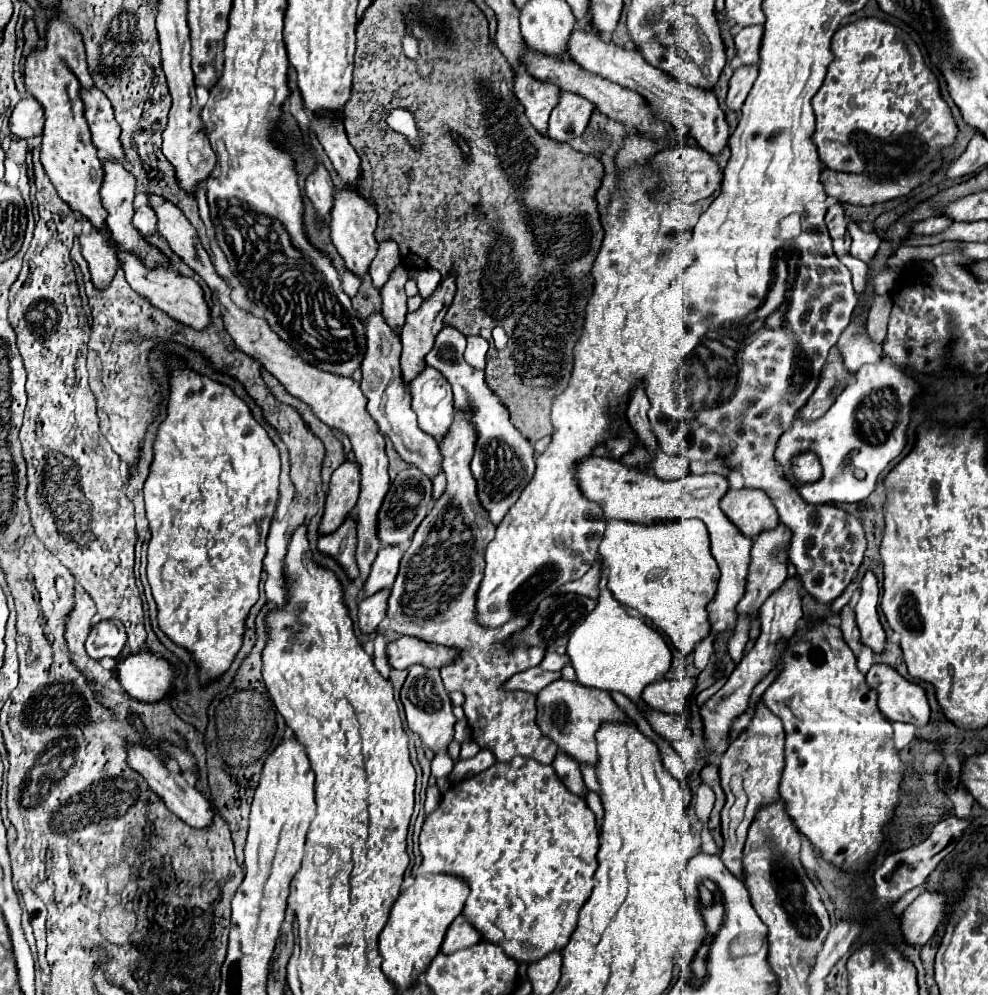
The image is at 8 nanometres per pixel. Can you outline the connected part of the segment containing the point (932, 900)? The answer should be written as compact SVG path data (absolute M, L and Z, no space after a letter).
M922 892L902 914L900 930L908 946L922 948L936 932L938 924L946 920L946 898L934 892Z

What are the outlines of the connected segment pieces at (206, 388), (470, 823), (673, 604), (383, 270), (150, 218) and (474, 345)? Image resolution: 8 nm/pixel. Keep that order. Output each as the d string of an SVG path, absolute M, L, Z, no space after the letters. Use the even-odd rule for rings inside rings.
M176 356L168 358L168 364L172 366L172 392L168 402L168 414L166 420L158 428L158 436L154 442L154 462L150 466L150 476L144 484L144 500L146 500L146 516L150 522L152 540L148 544L148 584L152 590L152 596L158 606L158 626L160 630L180 648L188 650L192 660L198 666L198 680L202 686L218 680L234 662L238 650L242 648L244 630L246 630L246 618L250 614L250 608L258 600L258 584L262 574L262 560L266 556L266 538L270 530L270 522L276 510L276 502L280 496L278 490L278 476L280 476L280 454L274 442L268 438L266 430L252 418L248 406L224 384L218 384L214 380L204 380L202 376L190 372L188 368L182 368L180 360Z
M516 756L510 762L496 762L482 774L450 784L440 806L422 824L420 854L420 870L424 874L444 872L468 880L470 896L462 914L476 926L484 940L500 944L520 964L564 948L572 936L578 912L590 898L594 886L598 828L586 800L572 794L552 766ZM522 942L528 942L530 950Z
M608 520L600 554L608 568L608 590L628 608L652 620L676 646L682 656L690 656L694 646L710 634L706 606L718 586L718 566L708 550L708 532L700 520L666 524L630 524Z
M382 242L378 248L378 254L370 266L370 276L372 276L372 284L374 288L382 288L390 274L394 272L394 268L400 264L400 254L398 254L398 246L394 242Z
M148 204L136 210L136 214L134 214L134 226L144 236L150 236L150 234L156 232L156 214L154 214L154 210Z
M468 336L468 346L464 352L464 358L474 368L484 370L486 367L486 352L488 352L488 342L478 336Z

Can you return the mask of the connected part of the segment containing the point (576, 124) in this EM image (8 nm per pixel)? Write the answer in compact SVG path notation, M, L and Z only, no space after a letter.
M560 92L558 104L550 112L550 138L576 138L588 126L594 104L572 92Z

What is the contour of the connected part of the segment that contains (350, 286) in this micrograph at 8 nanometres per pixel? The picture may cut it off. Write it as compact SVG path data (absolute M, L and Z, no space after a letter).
M344 270L344 278L342 278L342 288L344 288L344 292L346 292L350 298L354 298L354 296L358 294L358 286L360 286L360 278L356 278L356 276L348 274L348 270Z

